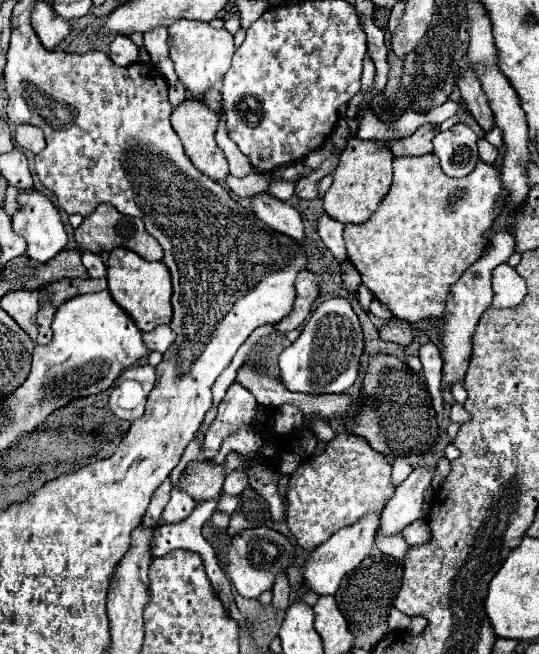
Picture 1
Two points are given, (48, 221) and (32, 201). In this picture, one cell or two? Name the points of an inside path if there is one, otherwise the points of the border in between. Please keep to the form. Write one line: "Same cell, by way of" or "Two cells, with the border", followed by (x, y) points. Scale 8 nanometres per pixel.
Same cell, by way of (48, 214)

